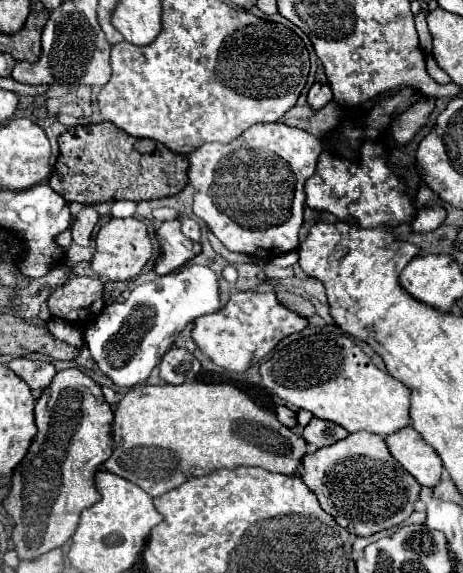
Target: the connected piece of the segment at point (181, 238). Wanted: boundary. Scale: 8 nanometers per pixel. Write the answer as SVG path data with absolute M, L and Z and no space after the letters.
M167 220L157 230L157 240L161 244L161 258L155 264L155 272L171 274L183 264L187 264L191 258L195 258L201 252L201 246L197 242L191 242L181 232L181 220Z

